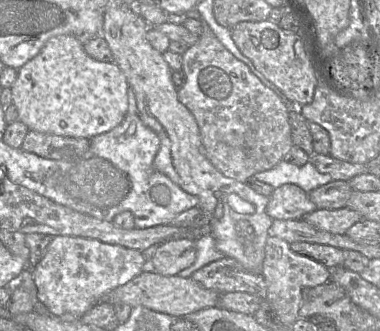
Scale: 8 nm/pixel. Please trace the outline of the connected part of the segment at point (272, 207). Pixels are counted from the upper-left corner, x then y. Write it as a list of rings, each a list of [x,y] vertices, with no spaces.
[[[284,184],[273,190],[266,212],[273,220],[301,220],[316,209],[308,193],[295,184]]]

